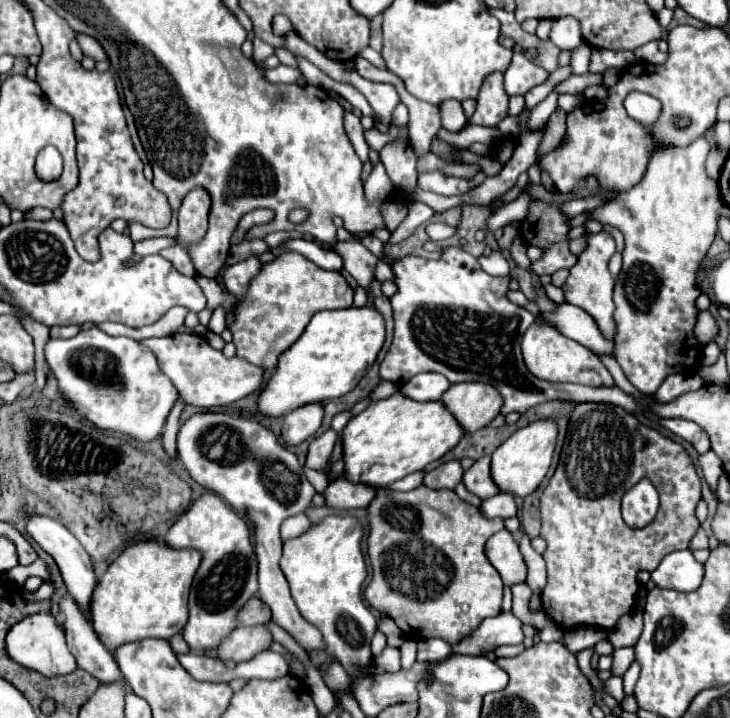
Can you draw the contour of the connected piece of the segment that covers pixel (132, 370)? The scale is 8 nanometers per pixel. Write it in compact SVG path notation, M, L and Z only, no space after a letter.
M92 326L74 338L46 344L46 362L72 408L102 430L120 432L142 444L162 436L166 418L180 398L176 386L156 370L156 358L132 338L112 338Z

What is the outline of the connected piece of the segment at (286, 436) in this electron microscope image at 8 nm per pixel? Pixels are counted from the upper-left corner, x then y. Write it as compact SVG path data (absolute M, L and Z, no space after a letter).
M322 404L316 406L304 406L300 410L292 410L282 418L282 440L288 446L298 446L310 436L316 434L316 430L322 424L324 408Z

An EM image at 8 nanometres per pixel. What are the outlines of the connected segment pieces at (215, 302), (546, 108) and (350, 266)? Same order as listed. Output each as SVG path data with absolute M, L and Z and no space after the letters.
M200 274L194 276L194 280L198 282L198 286L202 288L206 300L208 300L208 308L216 308L216 306L222 306L224 310L228 310L232 304L234 304L234 298L232 294L228 294L220 284L216 284L214 278L204 278Z
M550 92L538 106L534 106L534 108L530 110L530 116L528 116L528 122L526 122L528 132L534 132L534 130L546 126L548 118L550 118L552 112L556 110L556 98L558 98L558 94L556 94L556 92Z
M358 240L350 242L338 242L336 252L344 258L344 268L350 272L350 276L368 292L368 306L374 304L374 298L370 294L370 282L374 280L374 268L378 264L378 258L368 252Z

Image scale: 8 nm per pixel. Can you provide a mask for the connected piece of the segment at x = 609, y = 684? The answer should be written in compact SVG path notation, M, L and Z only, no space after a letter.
M611 677L606 681L606 690L618 700L618 702L622 702L624 698L626 698L626 692L624 692L624 684L622 677Z

